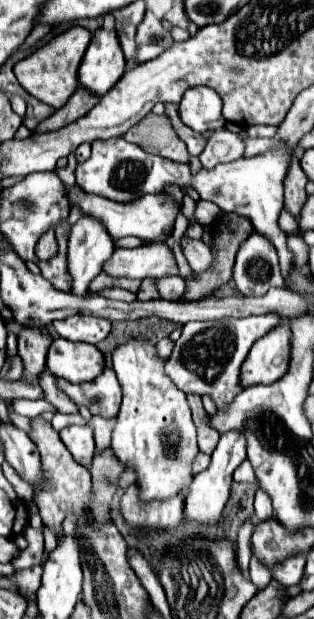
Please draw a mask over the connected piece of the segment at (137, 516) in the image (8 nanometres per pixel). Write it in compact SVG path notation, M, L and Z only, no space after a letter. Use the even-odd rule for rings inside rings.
M130 485L120 499L120 513L124 521L134 529L172 531L182 521L182 509L184 509L182 495L170 499L168 503L150 503L150 505L138 503L136 485Z

